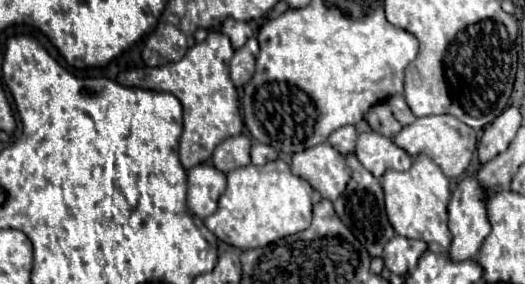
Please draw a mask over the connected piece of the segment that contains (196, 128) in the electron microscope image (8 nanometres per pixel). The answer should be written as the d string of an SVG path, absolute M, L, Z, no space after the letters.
M211 30L209 36L203 42L189 48L179 62L171 62L159 68L141 66L117 76L117 82L123 86L169 92L179 98L179 102L183 104L183 134L179 140L179 158L183 168L191 168L209 160L219 142L243 130L239 96L235 84L229 78L231 58L233 58L233 46L229 38L223 32Z

